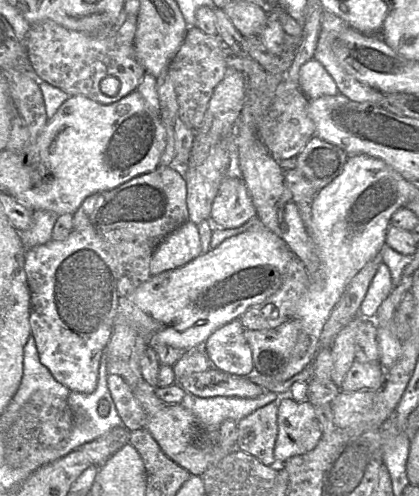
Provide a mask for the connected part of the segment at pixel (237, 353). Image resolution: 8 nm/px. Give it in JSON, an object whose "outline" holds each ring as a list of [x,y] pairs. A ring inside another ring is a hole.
{"outline":[[[235,319],[215,330],[202,349],[210,365],[231,375],[248,376],[255,368],[252,352],[244,335],[245,327]]]}

